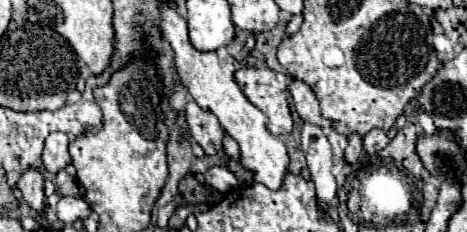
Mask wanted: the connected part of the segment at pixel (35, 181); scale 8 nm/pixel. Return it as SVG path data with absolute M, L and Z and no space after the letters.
M26 169L16 183L16 187L22 193L22 199L28 203L32 211L38 215L46 213L46 197L44 197L44 175L36 169Z

